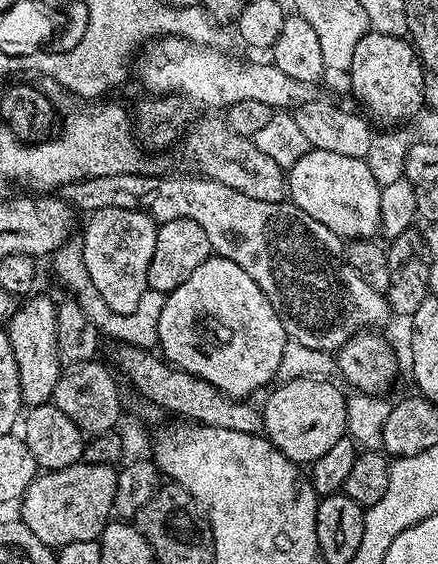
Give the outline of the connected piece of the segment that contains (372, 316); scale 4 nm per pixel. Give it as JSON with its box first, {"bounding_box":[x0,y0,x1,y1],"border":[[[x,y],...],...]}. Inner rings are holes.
{"bounding_box":[59,173,391,353],"border":[[[138,173],[91,177],[81,179],[77,183],[68,183],[60,188],[59,195],[78,212],[127,209],[146,211],[158,224],[180,219],[196,221],[207,232],[207,241],[211,241],[212,254],[221,255],[227,261],[235,261],[235,265],[239,265],[243,273],[249,274],[251,281],[255,281],[255,285],[263,289],[267,301],[271,301],[277,318],[283,321],[286,336],[299,345],[336,353],[351,336],[357,335],[360,331],[381,329],[381,326],[391,319],[388,299],[382,292],[371,289],[371,285],[367,285],[367,281],[363,281],[363,277],[359,277],[359,273],[351,269],[345,256],[346,244],[335,233],[331,233],[327,225],[315,221],[315,217],[307,217],[303,209],[288,201],[284,203],[255,201],[255,197],[247,197],[244,193],[238,193],[236,189],[227,189],[227,185],[219,181],[193,175]]]}

